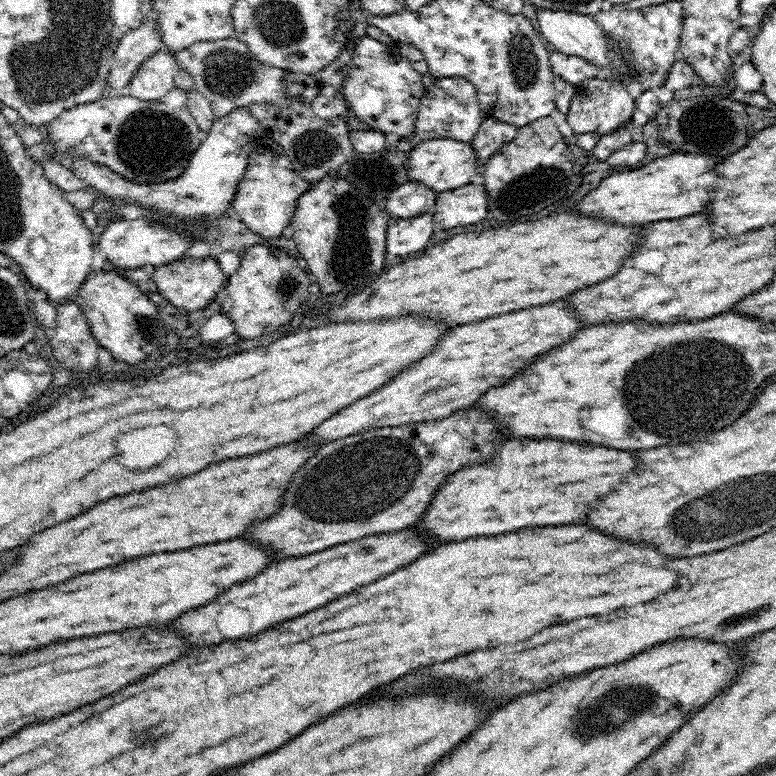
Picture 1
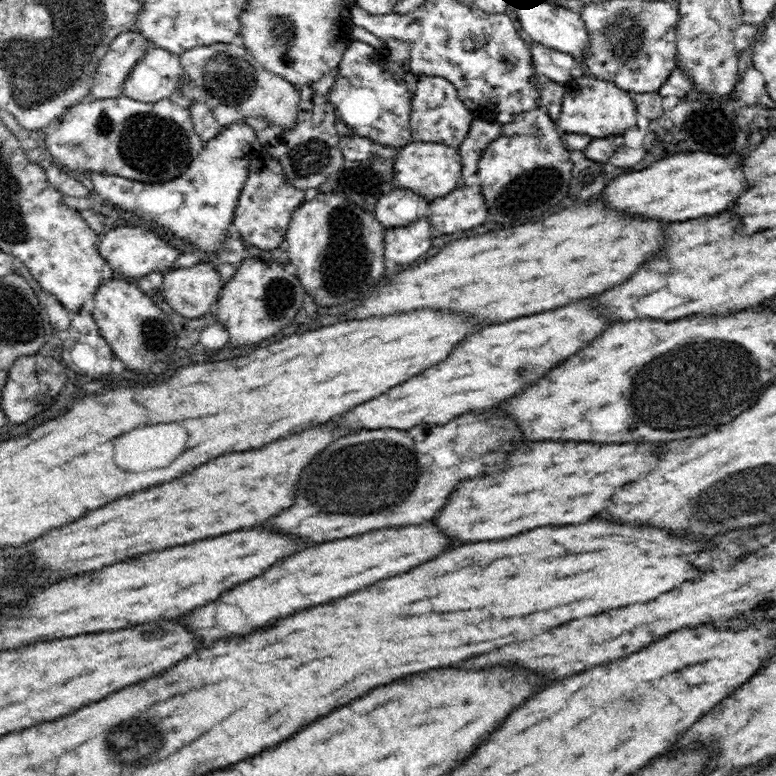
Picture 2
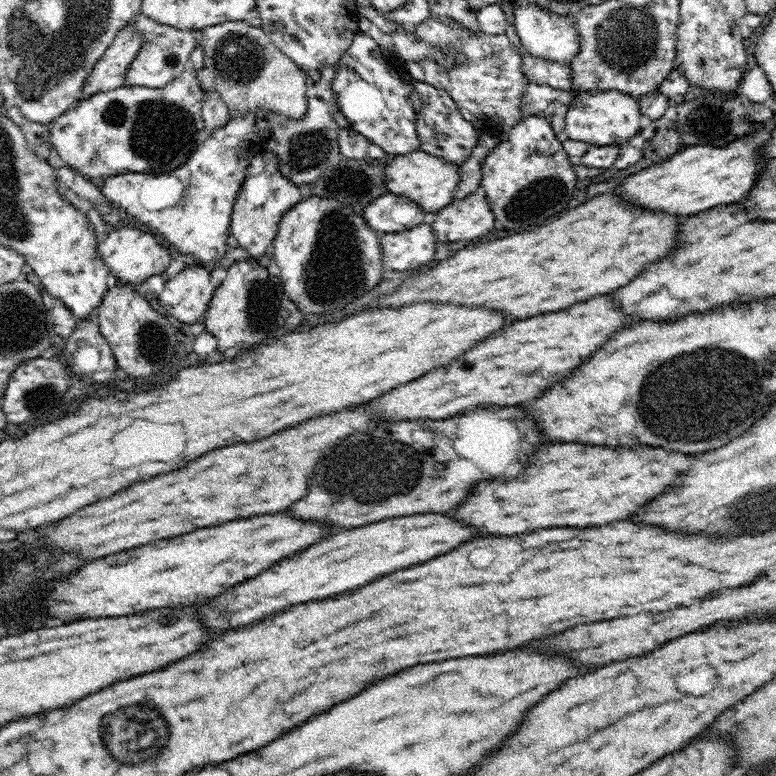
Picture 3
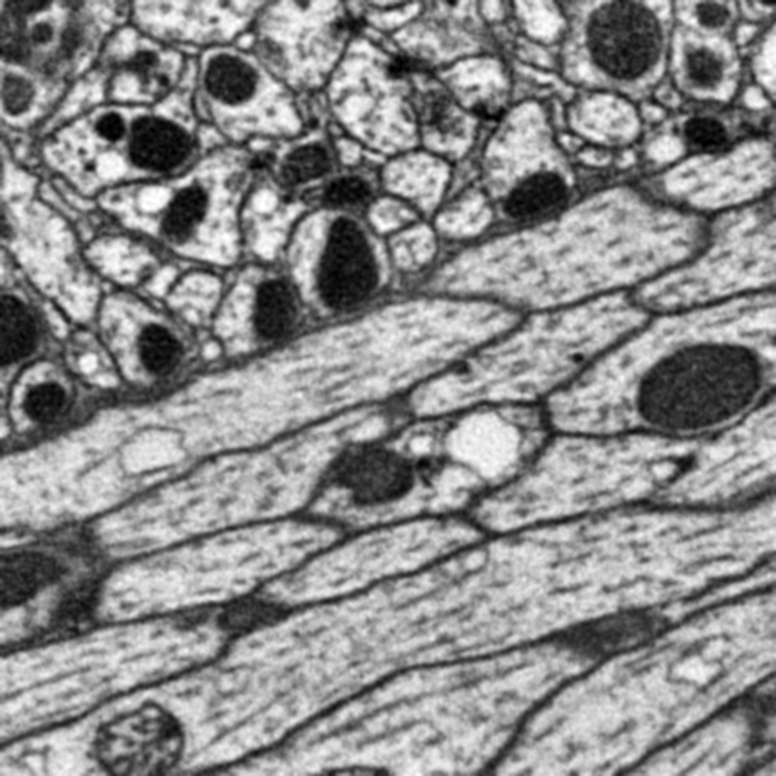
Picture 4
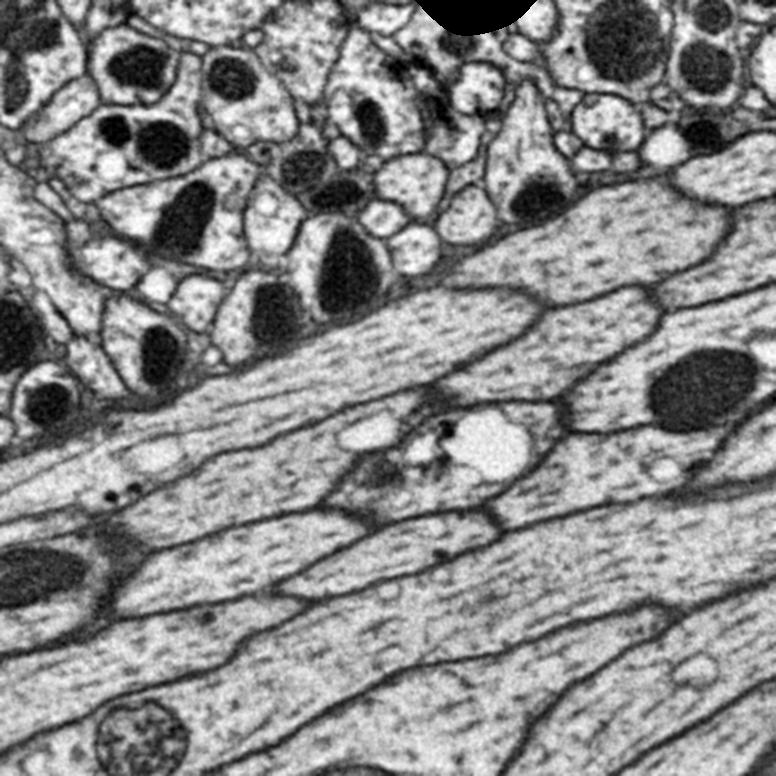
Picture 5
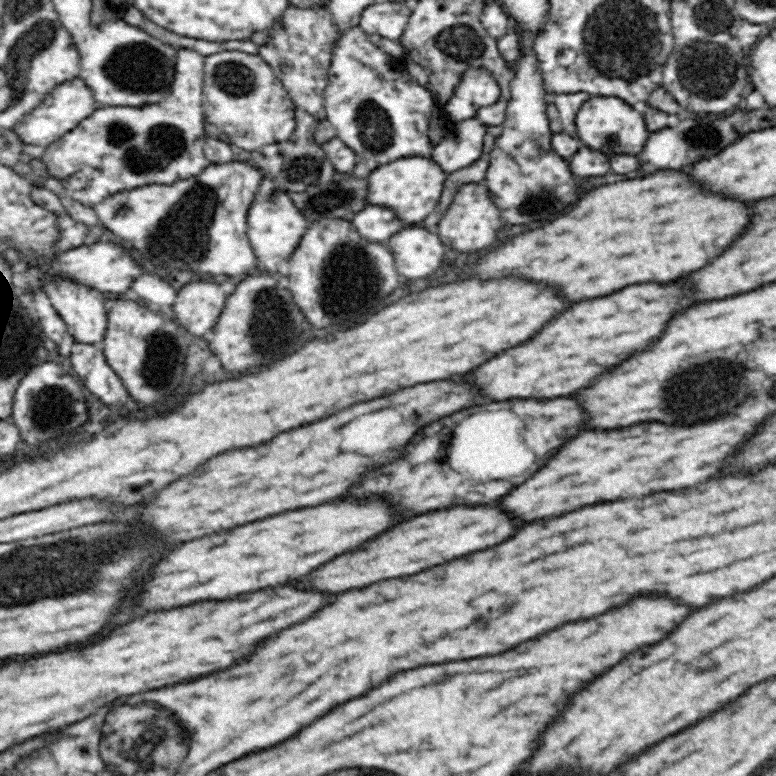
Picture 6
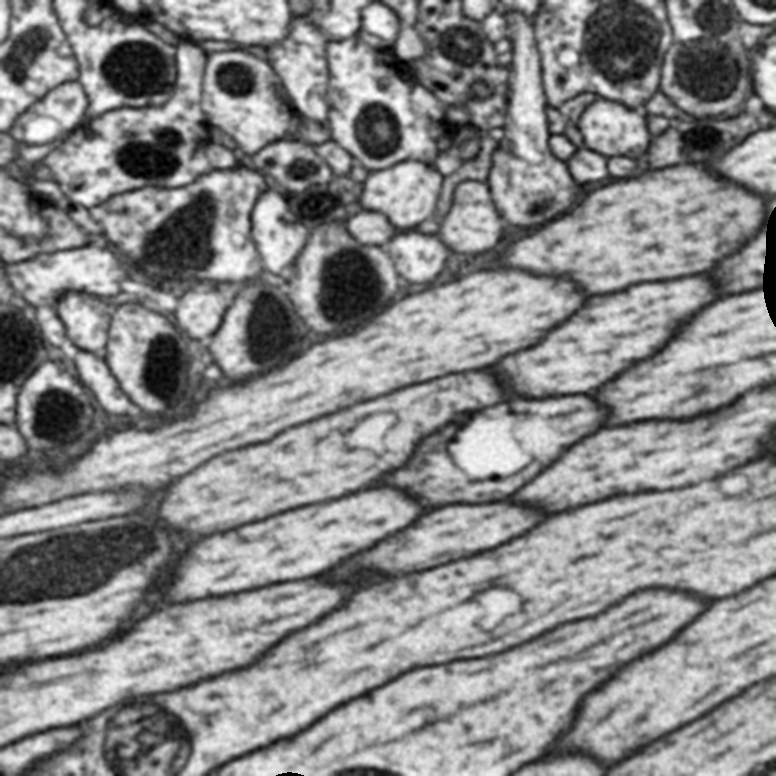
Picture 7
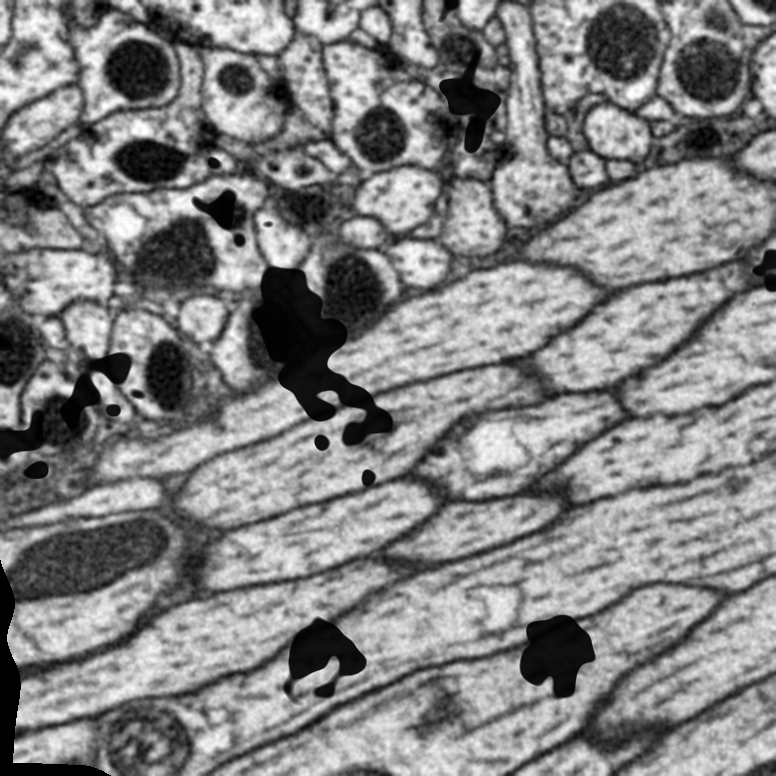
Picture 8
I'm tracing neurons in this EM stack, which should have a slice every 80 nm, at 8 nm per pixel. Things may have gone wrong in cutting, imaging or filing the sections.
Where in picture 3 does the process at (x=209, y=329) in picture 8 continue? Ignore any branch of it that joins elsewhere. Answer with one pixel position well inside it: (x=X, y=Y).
(x=191, y=294)

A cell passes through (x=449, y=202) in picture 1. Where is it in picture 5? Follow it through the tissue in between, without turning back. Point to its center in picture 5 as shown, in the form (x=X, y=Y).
(x=471, y=219)

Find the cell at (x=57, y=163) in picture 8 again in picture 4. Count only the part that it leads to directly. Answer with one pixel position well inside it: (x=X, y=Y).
(x=113, y=145)

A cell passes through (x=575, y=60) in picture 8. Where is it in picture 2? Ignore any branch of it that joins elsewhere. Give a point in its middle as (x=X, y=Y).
(x=633, y=42)

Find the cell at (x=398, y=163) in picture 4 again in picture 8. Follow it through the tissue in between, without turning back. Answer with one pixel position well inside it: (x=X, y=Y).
(x=402, y=198)

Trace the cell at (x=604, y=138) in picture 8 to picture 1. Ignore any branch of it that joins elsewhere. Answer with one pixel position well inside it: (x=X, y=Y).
(x=599, y=106)

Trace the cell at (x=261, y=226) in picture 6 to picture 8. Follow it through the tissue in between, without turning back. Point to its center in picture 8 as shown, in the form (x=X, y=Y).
(x=284, y=247)

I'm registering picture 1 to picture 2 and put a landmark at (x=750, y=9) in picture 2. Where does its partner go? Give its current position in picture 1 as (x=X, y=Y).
(x=747, y=11)

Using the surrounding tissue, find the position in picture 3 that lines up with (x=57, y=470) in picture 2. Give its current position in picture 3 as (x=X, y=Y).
(x=51, y=464)

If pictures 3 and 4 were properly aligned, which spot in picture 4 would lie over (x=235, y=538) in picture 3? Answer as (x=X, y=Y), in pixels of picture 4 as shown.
(x=235, y=547)

